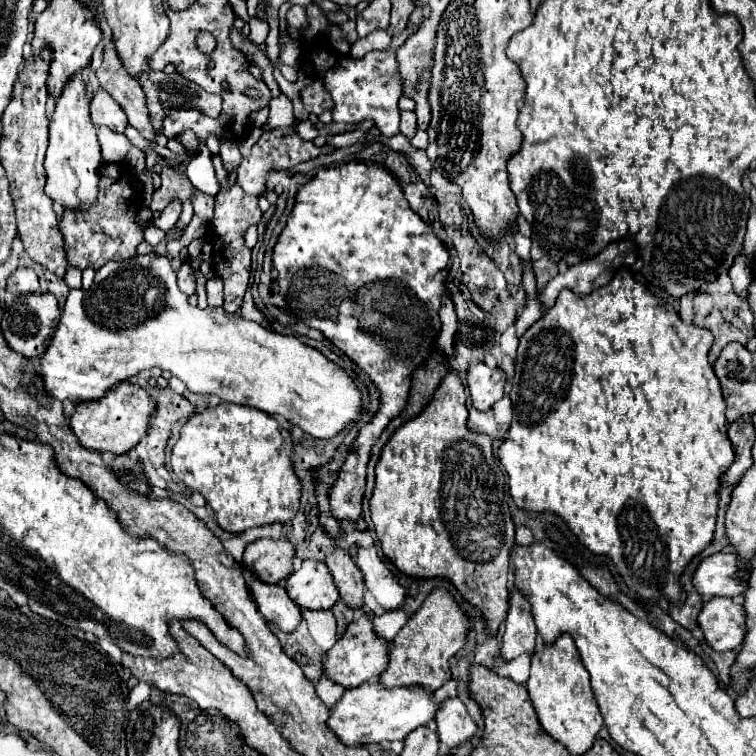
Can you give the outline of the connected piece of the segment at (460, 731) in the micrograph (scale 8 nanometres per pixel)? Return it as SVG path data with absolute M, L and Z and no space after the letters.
M446 698L436 712L438 738L446 748L454 748L474 736L476 724L458 698Z

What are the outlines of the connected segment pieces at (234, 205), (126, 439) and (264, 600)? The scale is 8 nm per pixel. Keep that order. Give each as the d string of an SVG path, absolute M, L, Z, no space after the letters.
M238 184L228 190L220 190L214 196L214 216L208 224L208 238L212 242L212 268L216 276L224 282L224 304L222 308L230 314L240 312L244 292L250 280L250 250L244 244L244 234L250 226L258 224L262 212L258 208L258 198L252 198L240 190Z
M122 382L100 400L78 402L74 414L70 416L70 430L76 434L80 446L88 450L124 454L130 448L134 448L140 442L140 438L146 434L148 418L154 410L156 410L156 402L150 398L150 394L144 388Z
M258 578L250 584L250 594L260 610L260 614L276 624L284 632L296 630L296 626L302 622L300 608L288 598L286 590L280 584L264 584Z

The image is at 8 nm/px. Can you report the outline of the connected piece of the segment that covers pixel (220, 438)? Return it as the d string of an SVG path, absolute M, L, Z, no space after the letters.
M220 402L218 406L208 406L188 418L180 430L180 438L172 450L172 470L174 474L194 492L200 492L216 514L218 526L226 532L244 532L252 526L264 526L274 522L288 522L300 502L300 480L292 470L294 442L284 436L278 420L262 410L252 410L248 406L236 406L230 402Z

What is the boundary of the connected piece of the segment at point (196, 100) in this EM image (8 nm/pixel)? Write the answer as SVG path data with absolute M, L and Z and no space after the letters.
M148 72L144 82L140 82L142 90L148 98L148 108L152 114L152 124L156 126L156 142L166 146L166 138L160 134L162 120L172 112L172 108L200 108L206 116L218 118L222 110L222 98L204 94L194 82L180 78L178 74L164 74L164 72Z

